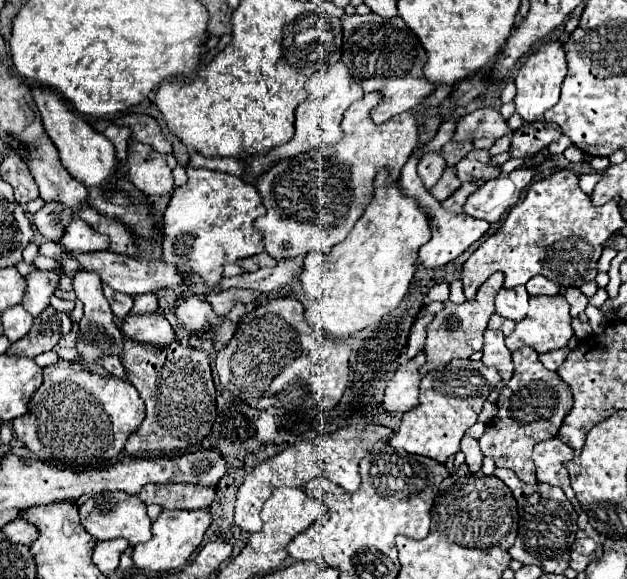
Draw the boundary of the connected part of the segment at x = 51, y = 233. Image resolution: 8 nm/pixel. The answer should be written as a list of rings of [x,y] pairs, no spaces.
[[[53,200],[31,216],[31,224],[43,236],[43,240],[61,244],[67,226],[73,222],[73,216],[75,216],[75,208],[65,208],[59,200]]]

